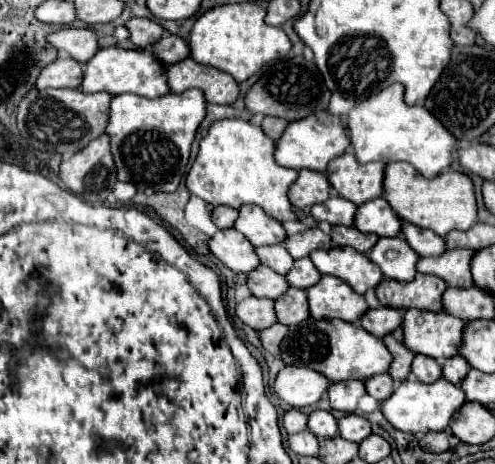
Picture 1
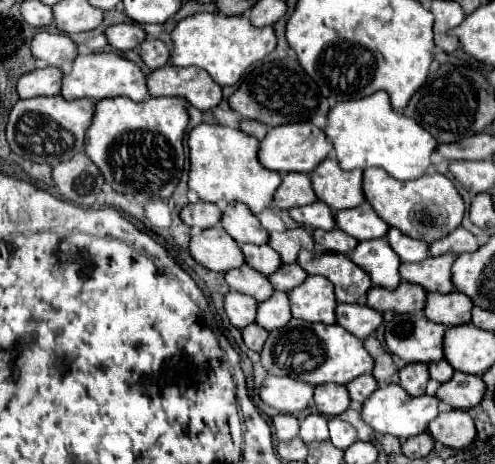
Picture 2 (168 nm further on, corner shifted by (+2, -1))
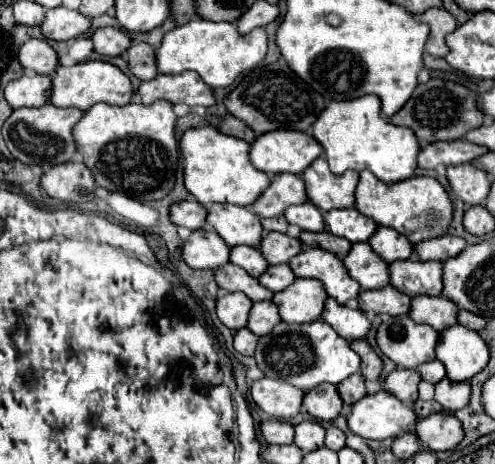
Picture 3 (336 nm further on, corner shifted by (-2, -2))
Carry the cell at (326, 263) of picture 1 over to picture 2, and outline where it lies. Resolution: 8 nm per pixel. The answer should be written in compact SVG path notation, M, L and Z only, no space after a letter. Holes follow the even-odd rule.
M300 250L298 264L308 274L326 276L334 284L338 302L358 302L358 298L366 294L372 286L372 280L368 278L368 274L360 270L360 266L356 266L344 254L324 252L320 256L314 256L308 250Z

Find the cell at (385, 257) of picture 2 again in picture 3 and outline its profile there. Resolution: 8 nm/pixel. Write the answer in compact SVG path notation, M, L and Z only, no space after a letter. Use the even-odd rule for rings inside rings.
M354 243L344 259L344 267L362 289L376 289L388 285L388 263L372 253L368 243Z

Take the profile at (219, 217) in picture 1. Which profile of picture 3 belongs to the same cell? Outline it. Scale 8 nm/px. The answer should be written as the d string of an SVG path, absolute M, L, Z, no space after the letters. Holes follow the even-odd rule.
M180 201L170 205L170 221L178 227L188 227L190 231L204 227L206 209L196 201Z

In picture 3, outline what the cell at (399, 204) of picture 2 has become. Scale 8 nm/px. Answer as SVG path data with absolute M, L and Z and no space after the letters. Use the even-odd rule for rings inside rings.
M362 171L356 187L354 209L374 219L378 225L396 229L410 243L446 235L452 221L452 201L434 177L410 177L398 183L382 183L370 171Z

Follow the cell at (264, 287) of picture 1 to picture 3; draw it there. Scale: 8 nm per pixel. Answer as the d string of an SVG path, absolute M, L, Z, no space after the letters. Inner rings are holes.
M226 263L224 267L214 269L214 279L220 289L224 291L240 291L248 295L250 301L268 301L272 299L272 291L262 287L258 279L250 277L242 267L236 267L234 263Z

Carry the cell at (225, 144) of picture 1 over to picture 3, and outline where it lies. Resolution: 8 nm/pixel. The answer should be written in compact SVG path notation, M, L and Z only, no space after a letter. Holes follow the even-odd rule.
M206 125L200 129L188 129L180 139L180 153L184 157L184 187L196 197L204 207L212 203L248 206L270 185L266 173L260 173L252 163L248 163L250 145L242 139L222 135L218 129Z

